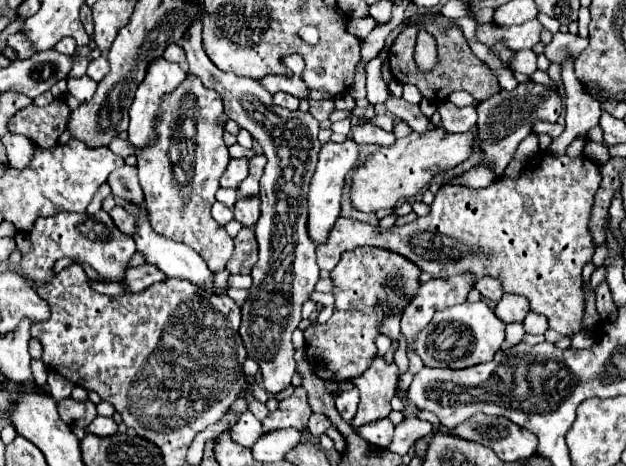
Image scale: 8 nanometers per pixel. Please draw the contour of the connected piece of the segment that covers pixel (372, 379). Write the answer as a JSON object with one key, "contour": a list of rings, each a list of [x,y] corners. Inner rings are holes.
{"contour":[[[376,355],[372,365],[358,377],[352,379],[354,387],[360,391],[358,413],[352,419],[352,427],[362,427],[366,423],[388,417],[392,411],[390,401],[396,395],[400,371],[396,363],[388,363],[382,355]]]}

